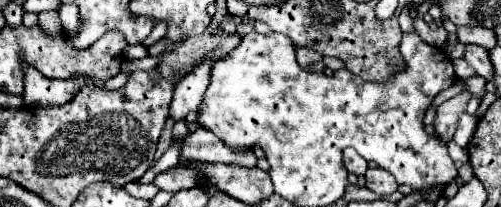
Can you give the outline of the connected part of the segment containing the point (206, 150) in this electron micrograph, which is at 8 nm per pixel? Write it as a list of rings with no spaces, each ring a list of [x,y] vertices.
[[[197,128],[191,132],[179,150],[179,162],[223,162],[223,164],[245,164],[247,168],[255,166],[258,158],[253,152],[231,152],[221,140],[215,140],[215,136],[203,128]]]

